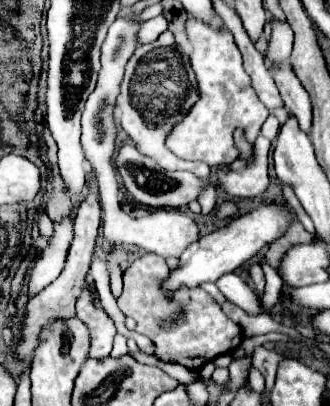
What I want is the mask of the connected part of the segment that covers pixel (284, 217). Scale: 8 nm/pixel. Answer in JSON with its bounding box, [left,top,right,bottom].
[161,206,295,300]

